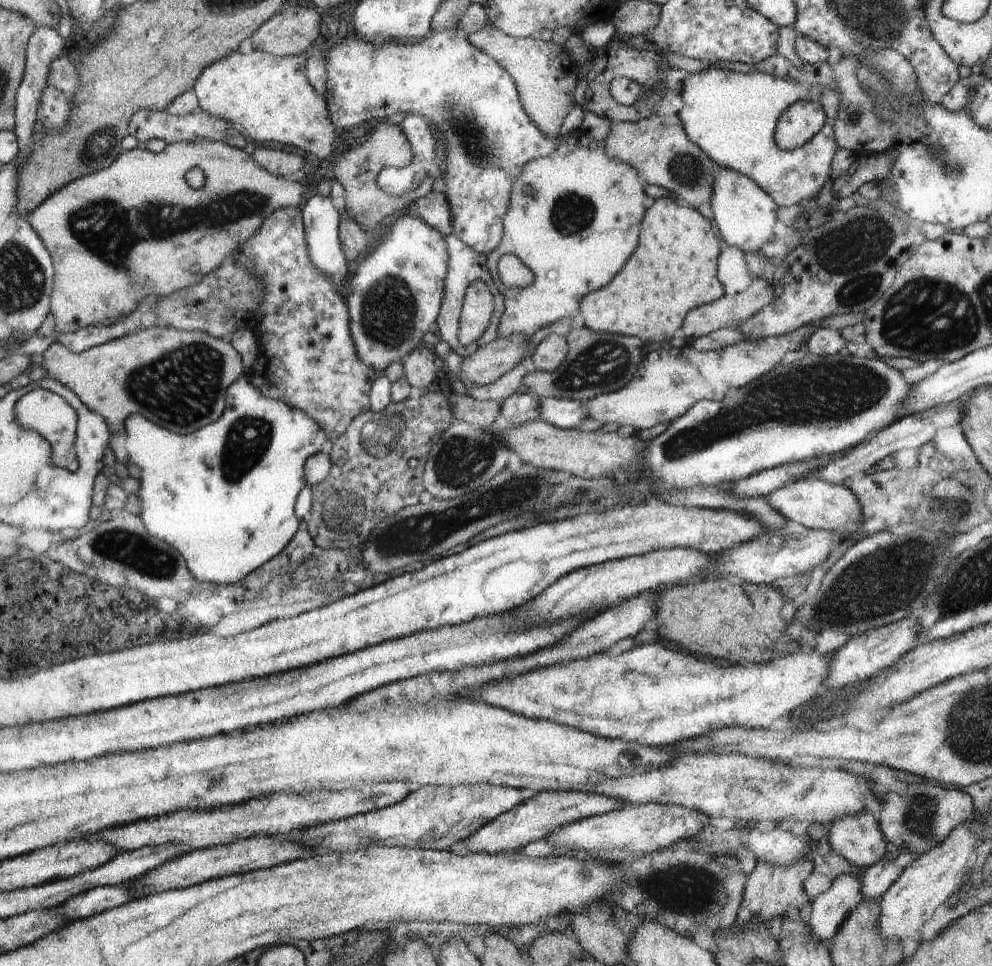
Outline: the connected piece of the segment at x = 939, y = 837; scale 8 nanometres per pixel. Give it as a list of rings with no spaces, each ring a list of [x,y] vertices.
[[[930,781],[908,784],[904,794],[894,791],[888,791],[886,794],[878,792],[877,800],[882,808],[877,823],[885,839],[894,846],[910,850],[917,857],[922,856],[932,846],[944,842],[944,838],[956,826],[964,826],[975,816],[974,803],[967,792],[958,788],[941,788]]]

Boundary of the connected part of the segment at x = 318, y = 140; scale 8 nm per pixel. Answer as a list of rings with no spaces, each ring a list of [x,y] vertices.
[[[255,49],[249,54],[234,51],[218,62],[207,66],[193,86],[200,108],[210,116],[224,119],[244,128],[256,142],[274,142],[314,154],[320,160],[334,152],[335,126],[330,120],[325,96],[318,94],[306,74],[306,54],[279,57]]]

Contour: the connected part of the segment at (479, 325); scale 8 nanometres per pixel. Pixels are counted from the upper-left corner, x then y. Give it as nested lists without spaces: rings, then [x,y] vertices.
[[[474,281],[466,291],[459,319],[459,342],[473,344],[487,330],[493,316],[493,297],[485,282]]]

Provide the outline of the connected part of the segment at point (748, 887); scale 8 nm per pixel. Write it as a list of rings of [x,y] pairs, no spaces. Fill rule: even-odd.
[[[806,855],[790,866],[770,866],[766,862],[756,861],[746,878],[743,900],[737,914],[738,924],[744,926],[752,920],[760,920],[770,926],[772,918],[797,914],[804,904],[810,902],[804,892],[804,881],[810,876],[810,872],[813,872],[813,864]]]

